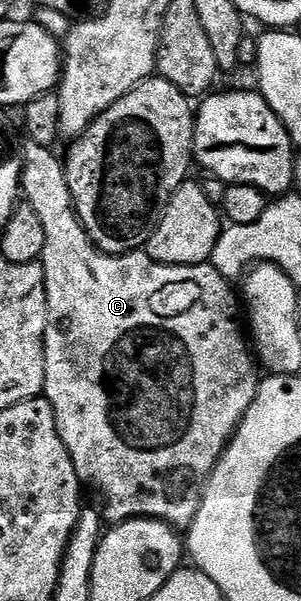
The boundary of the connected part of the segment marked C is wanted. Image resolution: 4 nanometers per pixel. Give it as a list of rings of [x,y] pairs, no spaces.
[[[29,143],[23,144],[20,149],[22,155],[22,176],[20,178],[20,193],[23,198],[36,211],[36,215],[40,215],[40,223],[44,223],[44,251],[40,258],[40,264],[46,272],[46,302],[48,303],[48,323],[46,324],[46,387],[44,396],[49,401],[54,418],[56,419],[56,427],[60,431],[60,439],[64,439],[64,447],[68,447],[68,455],[72,459],[72,463],[76,467],[76,475],[83,486],[90,487],[95,485],[96,488],[102,489],[102,493],[106,496],[106,509],[104,508],[104,517],[107,522],[117,523],[119,521],[130,521],[134,517],[154,517],[158,521],[166,521],[169,525],[175,527],[189,527],[194,522],[196,511],[202,502],[202,491],[207,481],[210,480],[212,471],[218,466],[218,461],[222,457],[227,445],[234,438],[234,432],[238,430],[238,424],[244,419],[244,415],[248,411],[248,407],[252,407],[252,403],[258,394],[260,384],[259,366],[256,364],[255,354],[252,352],[251,346],[248,344],[247,334],[244,332],[244,325],[238,322],[238,313],[240,317],[240,297],[234,294],[235,286],[227,281],[225,277],[220,275],[220,271],[216,271],[214,266],[207,263],[204,265],[158,265],[144,251],[135,251],[133,253],[104,253],[94,248],[92,239],[86,234],[86,228],[80,223],[78,213],[74,210],[74,200],[68,191],[68,183],[66,182],[66,166],[61,156],[57,157],[54,149],[45,149],[39,145]]]

